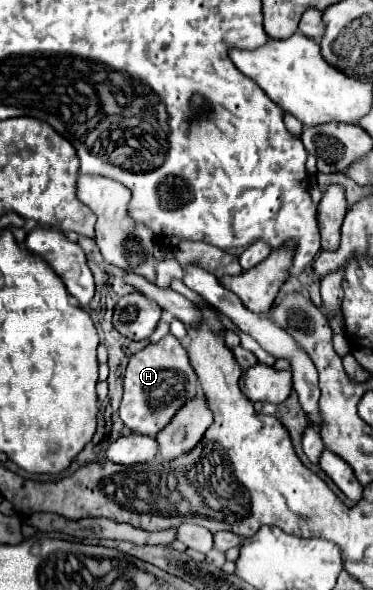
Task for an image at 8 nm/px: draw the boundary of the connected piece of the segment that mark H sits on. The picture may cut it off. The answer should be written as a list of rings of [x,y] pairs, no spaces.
[[[165,335],[159,343],[149,343],[145,349],[137,351],[127,365],[123,383],[121,419],[131,431],[143,435],[157,435],[173,415],[199,393],[197,375],[189,363],[187,351],[173,335]]]

